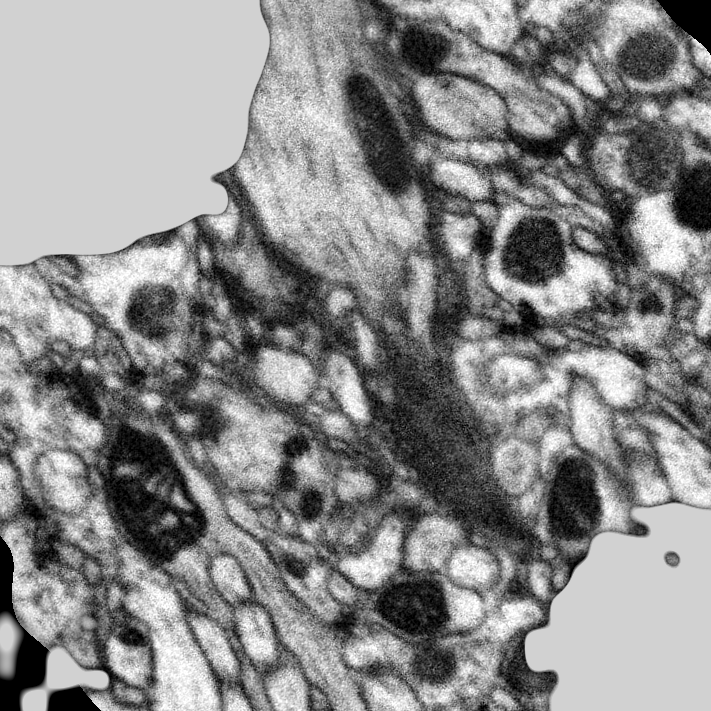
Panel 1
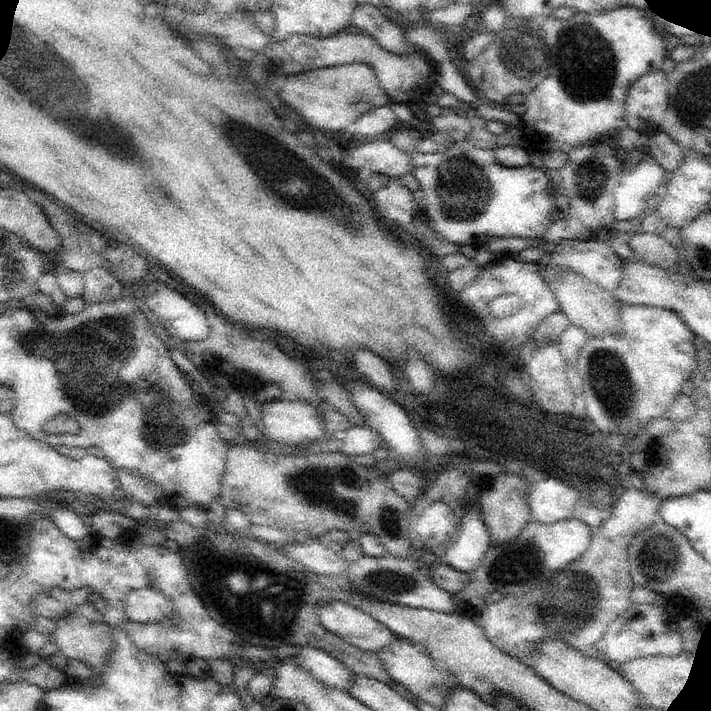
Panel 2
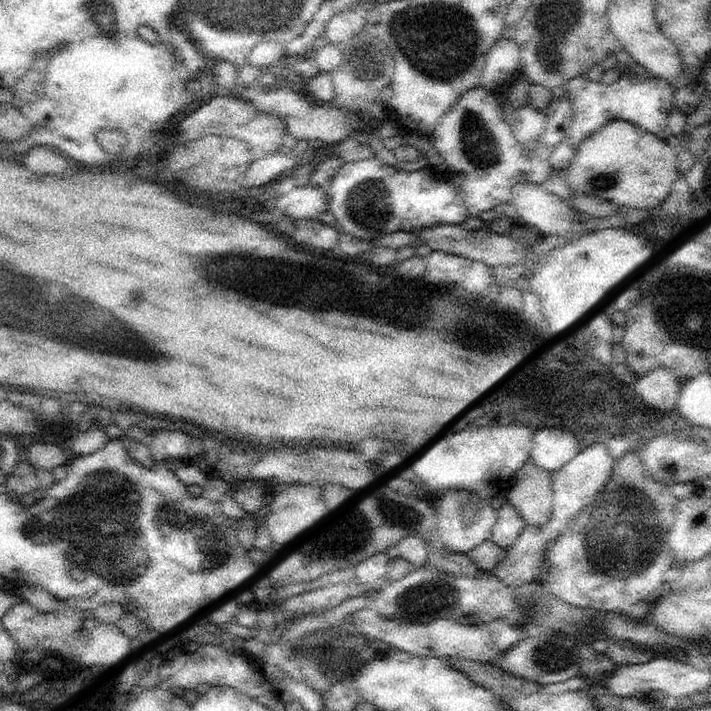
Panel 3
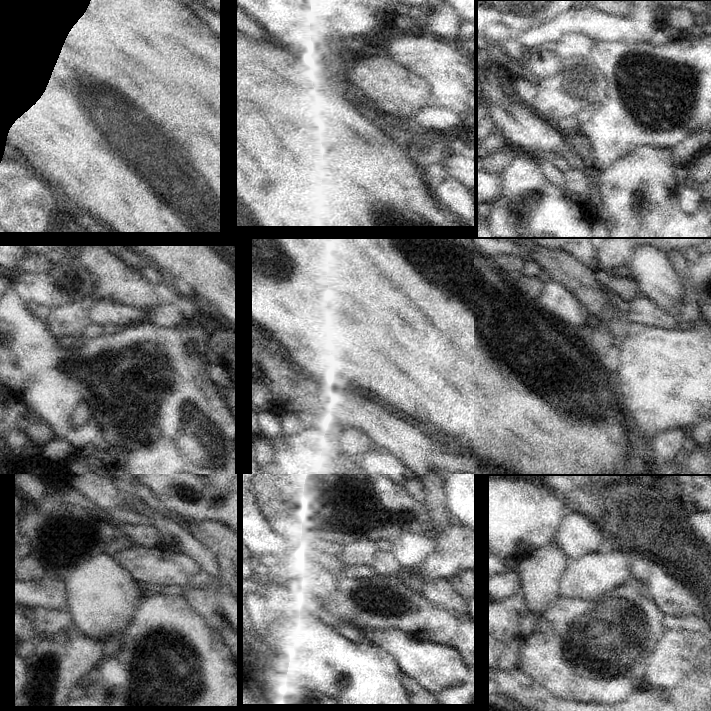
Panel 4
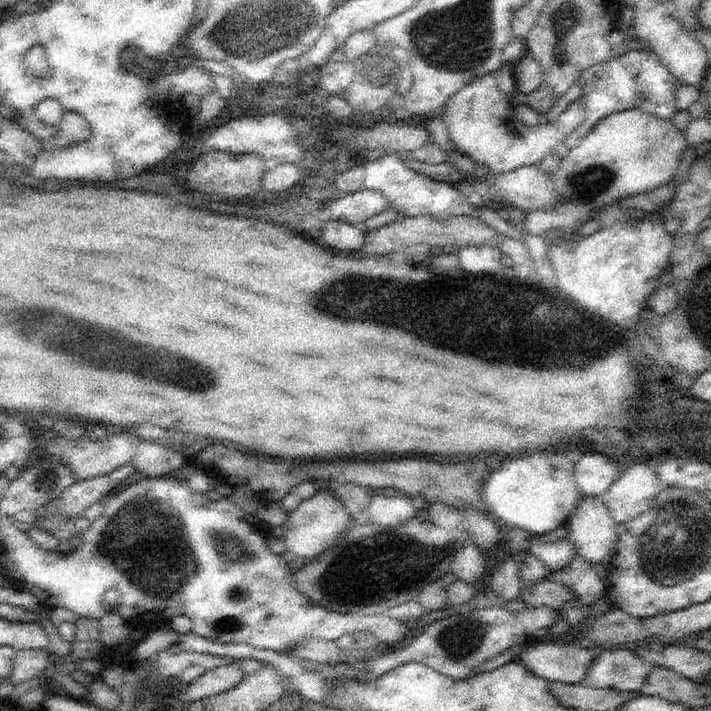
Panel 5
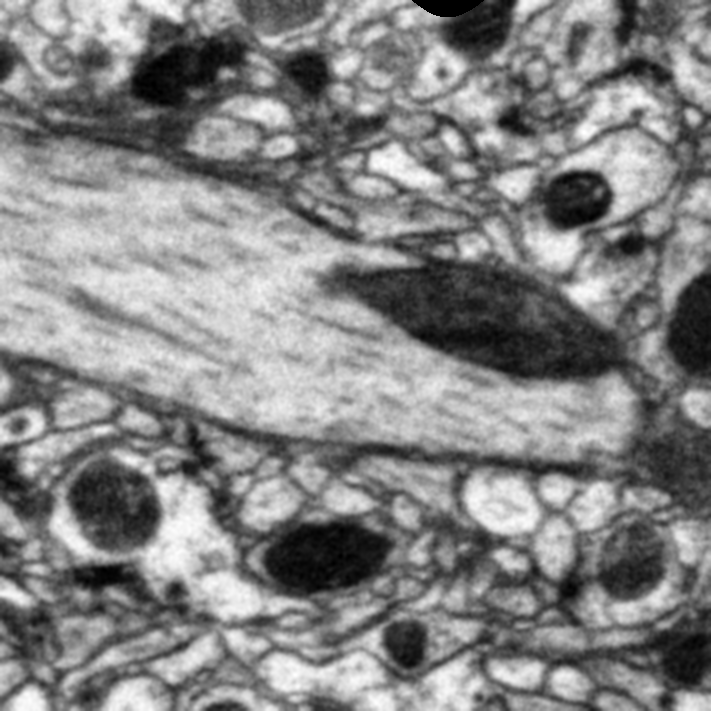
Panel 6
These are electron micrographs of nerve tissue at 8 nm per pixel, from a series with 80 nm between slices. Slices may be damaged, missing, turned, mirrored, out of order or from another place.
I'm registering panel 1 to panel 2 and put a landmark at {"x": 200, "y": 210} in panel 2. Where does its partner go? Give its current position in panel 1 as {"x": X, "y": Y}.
{"x": 293, "y": 144}

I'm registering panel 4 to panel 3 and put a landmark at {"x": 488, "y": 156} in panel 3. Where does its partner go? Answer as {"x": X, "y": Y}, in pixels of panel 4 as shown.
{"x": 645, "y": 220}

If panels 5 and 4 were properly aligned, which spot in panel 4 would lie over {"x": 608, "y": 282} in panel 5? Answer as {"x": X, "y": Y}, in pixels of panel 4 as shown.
{"x": 665, "y": 380}

